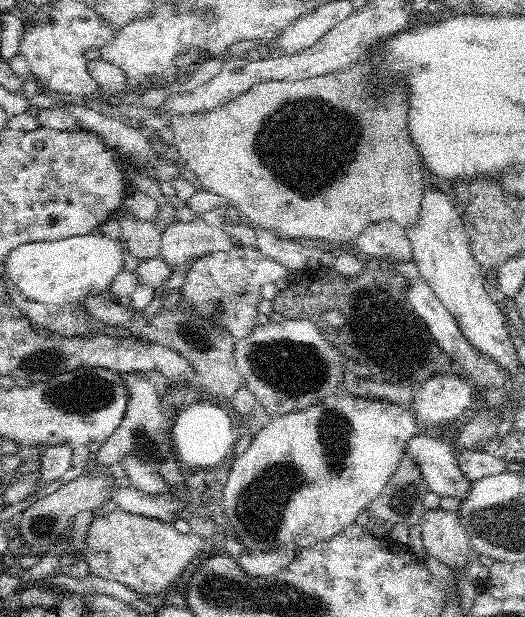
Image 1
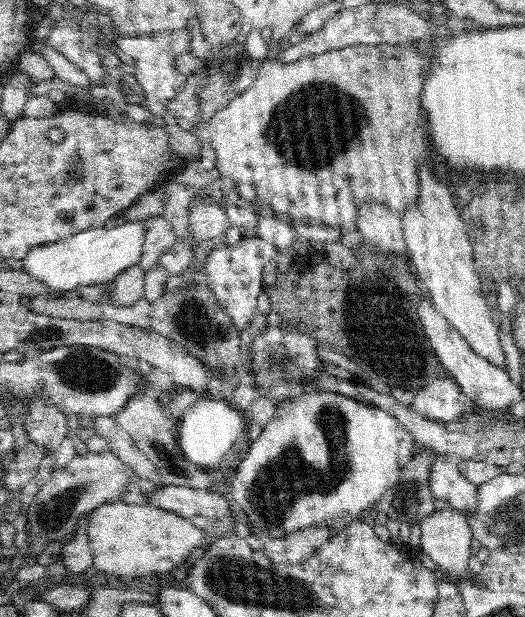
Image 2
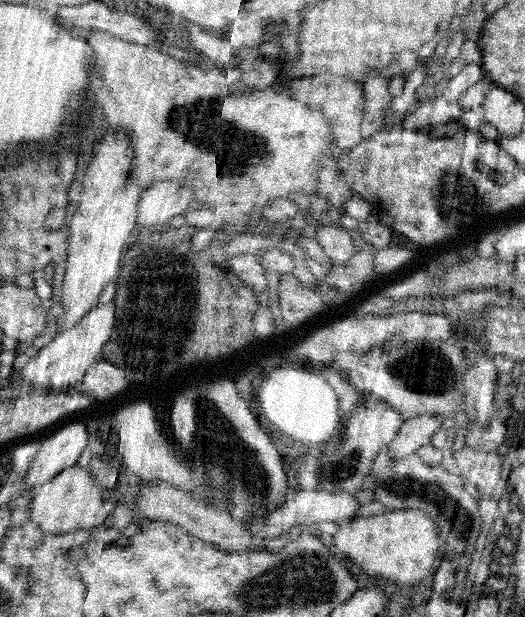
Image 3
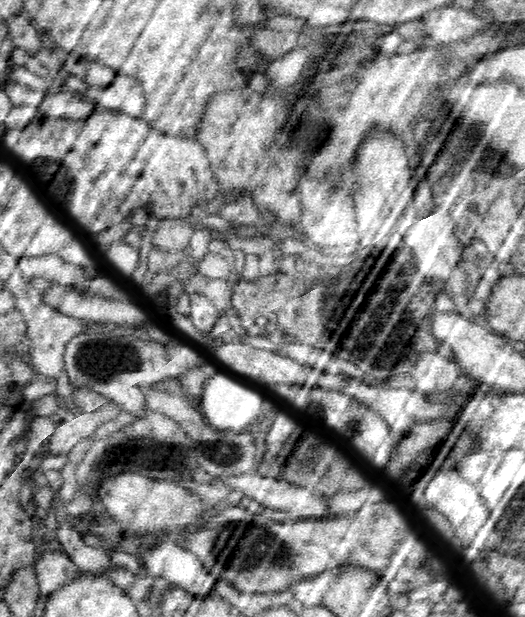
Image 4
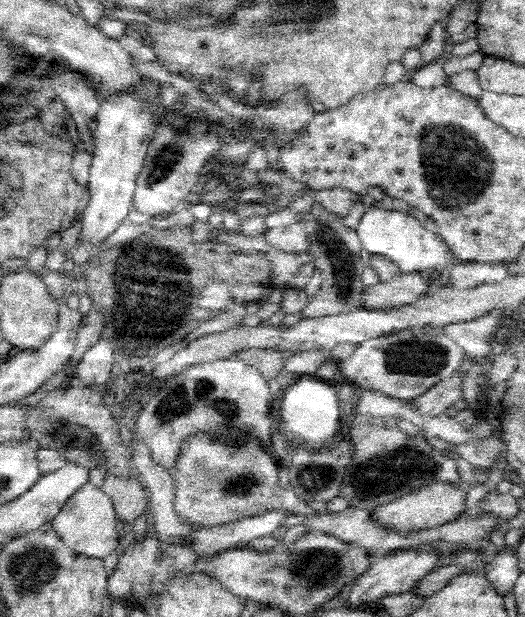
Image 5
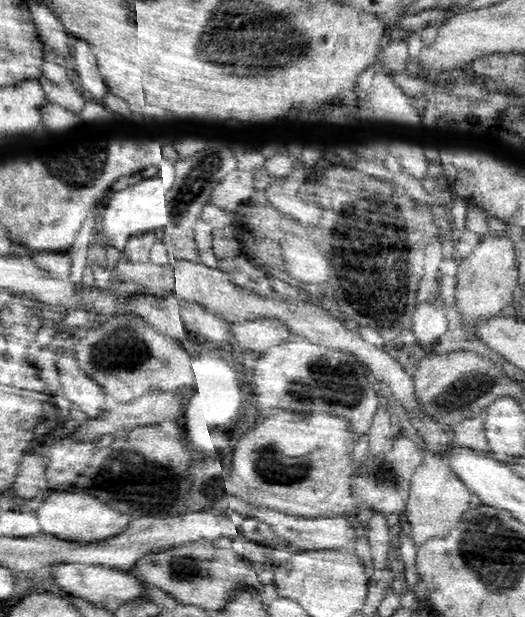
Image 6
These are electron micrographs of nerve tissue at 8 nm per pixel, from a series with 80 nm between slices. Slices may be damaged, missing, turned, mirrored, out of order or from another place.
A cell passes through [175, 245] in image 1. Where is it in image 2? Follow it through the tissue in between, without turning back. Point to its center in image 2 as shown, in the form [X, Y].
[208, 220]

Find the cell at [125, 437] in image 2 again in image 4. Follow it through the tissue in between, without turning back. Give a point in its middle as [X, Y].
[132, 397]

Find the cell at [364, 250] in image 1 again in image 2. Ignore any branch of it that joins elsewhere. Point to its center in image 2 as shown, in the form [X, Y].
[382, 227]

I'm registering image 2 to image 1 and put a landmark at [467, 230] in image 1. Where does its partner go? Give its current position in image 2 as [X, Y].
[472, 245]

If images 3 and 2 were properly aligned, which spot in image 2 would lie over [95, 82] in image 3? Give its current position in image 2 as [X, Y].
[440, 94]

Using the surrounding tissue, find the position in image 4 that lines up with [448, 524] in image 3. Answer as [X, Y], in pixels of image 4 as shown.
[99, 490]

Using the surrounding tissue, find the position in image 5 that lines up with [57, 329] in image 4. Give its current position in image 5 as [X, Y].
[468, 335]

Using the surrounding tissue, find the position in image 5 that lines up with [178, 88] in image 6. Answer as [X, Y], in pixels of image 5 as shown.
[359, 57]

